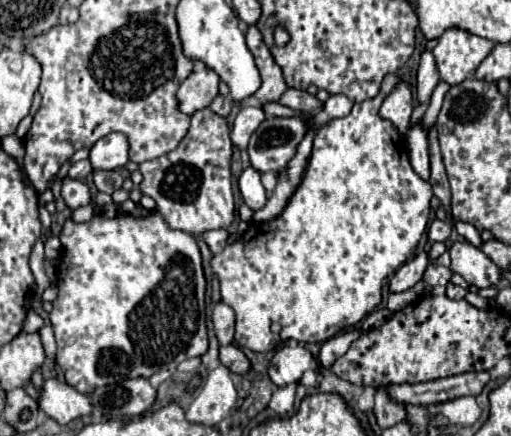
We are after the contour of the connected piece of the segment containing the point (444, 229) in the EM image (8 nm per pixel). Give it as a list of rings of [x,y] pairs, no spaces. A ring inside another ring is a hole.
[[[437,218],[431,222],[431,226],[429,226],[429,240],[431,242],[445,242],[449,238],[449,234],[451,234],[451,226],[447,222],[437,220]]]

